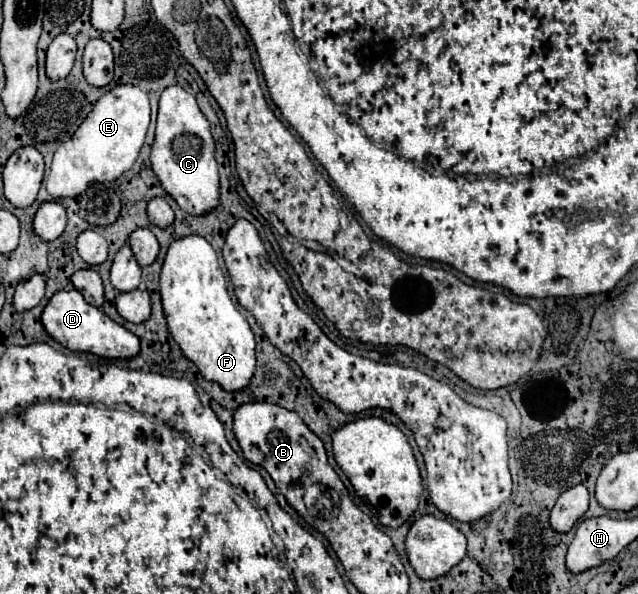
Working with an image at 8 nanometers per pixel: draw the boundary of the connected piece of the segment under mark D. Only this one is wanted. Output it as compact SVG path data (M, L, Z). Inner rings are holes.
M78 290L56 292L42 312L42 324L46 332L64 348L74 352L92 352L102 358L132 358L138 352L138 340L124 326L110 320L100 308L88 304Z

